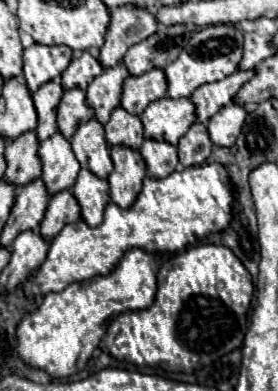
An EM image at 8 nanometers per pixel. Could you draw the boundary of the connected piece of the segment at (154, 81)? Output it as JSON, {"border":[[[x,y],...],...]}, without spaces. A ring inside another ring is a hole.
{"border":[[[152,69],[142,75],[130,75],[124,81],[120,105],[134,115],[140,115],[152,101],[166,95],[166,75],[164,69]]]}

